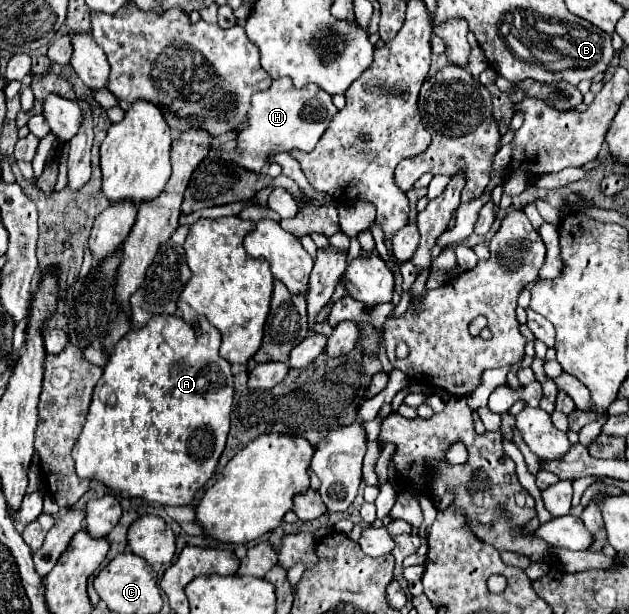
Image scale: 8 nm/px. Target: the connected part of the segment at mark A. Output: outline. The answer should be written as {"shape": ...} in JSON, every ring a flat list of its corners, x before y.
{"shape":[[159,315,153,317,143,329,131,329,111,351,107,365,103,367,103,377,99,379,99,383,95,385,93,391,93,401,87,413,87,421,83,425,83,431,73,447,73,461,75,461,75,471,79,479,95,479,99,483,103,483,105,487,111,487,115,491,123,491,129,493,129,497,141,497,153,503,161,503,161,505,187,505,193,501,197,489,205,487,211,481,211,475,217,467,219,455,225,447,225,439,229,435,229,427,231,427,231,407,233,407,233,375,231,375,231,365,221,359,219,355,219,345,221,345,221,333,209,325,205,319,201,321,201,335,195,335,193,327,189,323,185,323,181,317,177,315]]}

